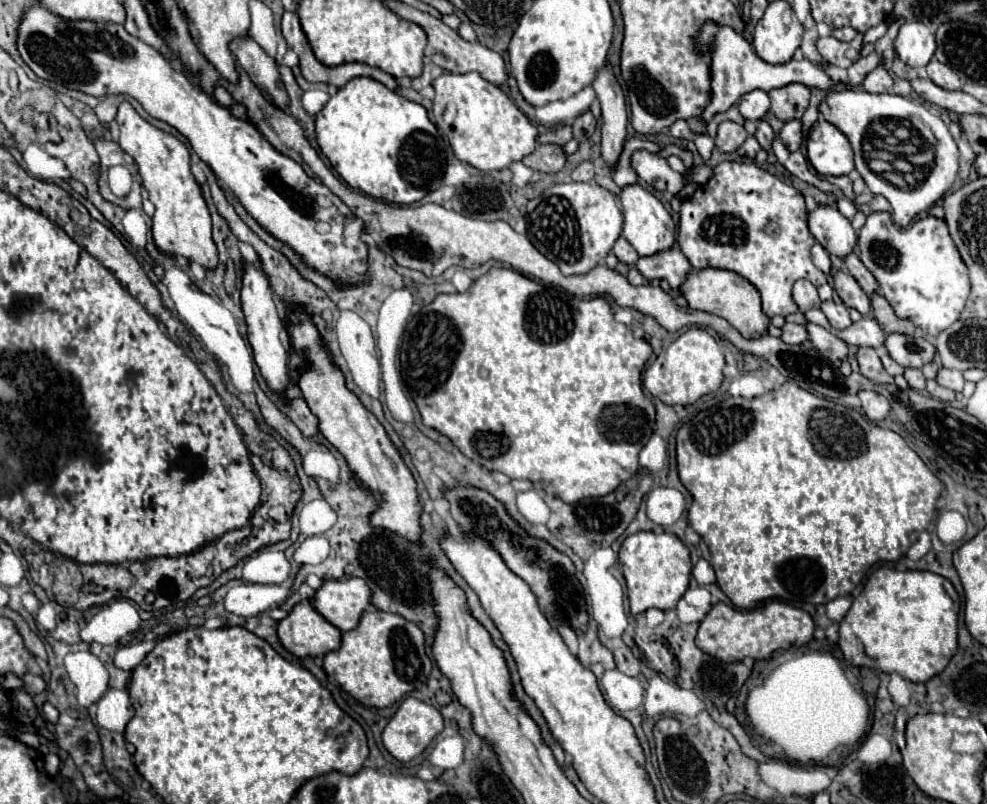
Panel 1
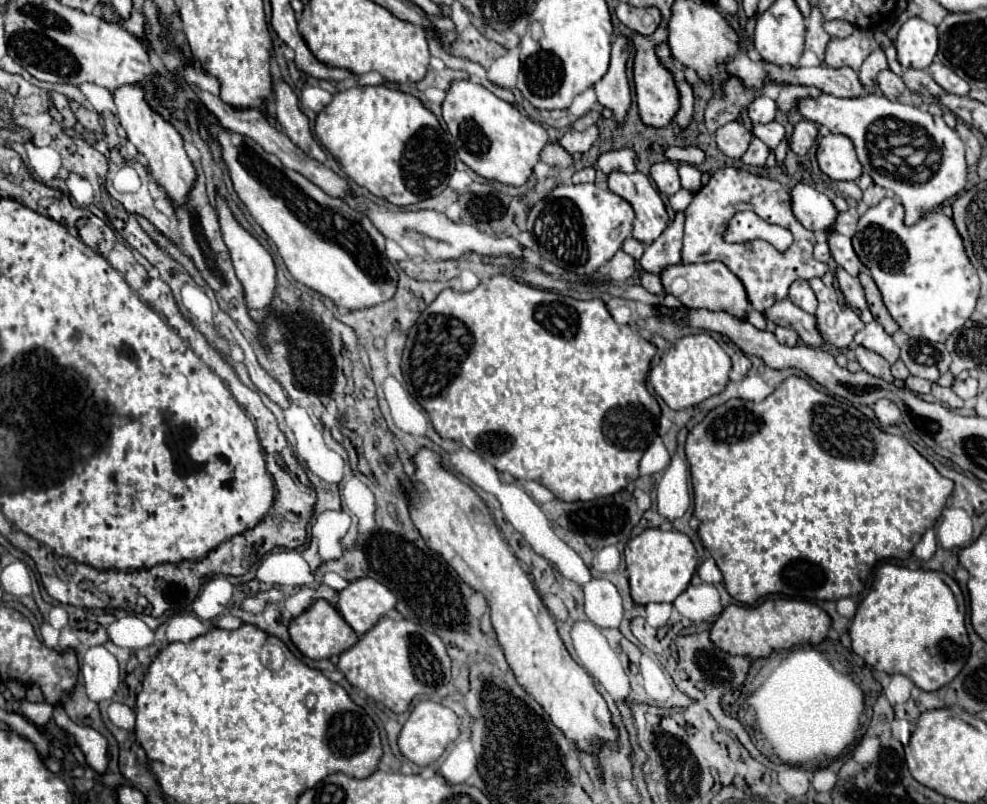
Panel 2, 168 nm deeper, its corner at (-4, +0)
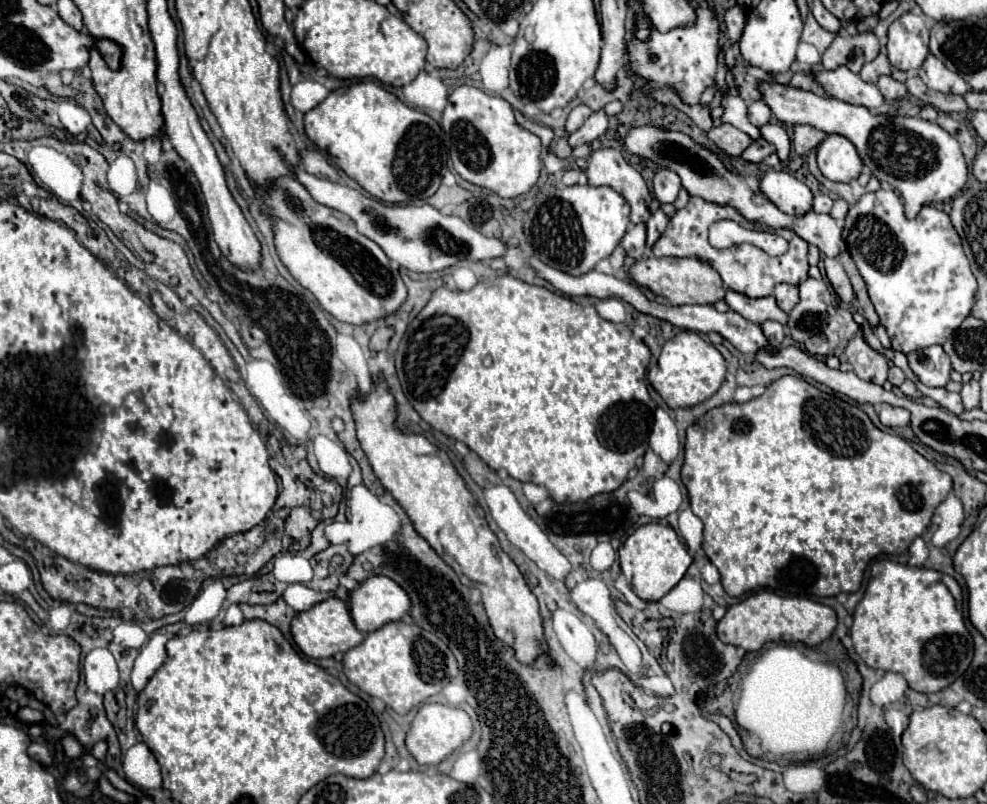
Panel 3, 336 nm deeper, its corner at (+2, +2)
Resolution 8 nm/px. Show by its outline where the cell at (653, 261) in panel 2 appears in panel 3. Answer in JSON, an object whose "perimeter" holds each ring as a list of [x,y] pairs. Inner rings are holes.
{"perimeter":[[[656,210],[656,212],[652,214],[652,218],[650,218],[650,222],[646,224],[646,228],[648,228],[646,246],[648,246],[648,248],[652,248],[652,246],[658,242],[658,238],[664,234],[666,226],[668,226],[668,216],[666,216],[662,210]]]}

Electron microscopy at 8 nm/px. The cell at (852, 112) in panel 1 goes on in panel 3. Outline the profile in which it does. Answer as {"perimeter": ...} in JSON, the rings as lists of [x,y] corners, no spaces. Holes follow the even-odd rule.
{"perimeter":[[[762,84],[764,102],[774,116],[786,124],[808,124],[826,134],[846,136],[858,150],[864,166],[880,180],[890,184],[904,202],[906,218],[916,218],[922,206],[954,198],[966,184],[966,162],[960,144],[936,122],[908,116],[874,114],[866,106],[854,106],[832,96],[816,96],[792,86]]]}

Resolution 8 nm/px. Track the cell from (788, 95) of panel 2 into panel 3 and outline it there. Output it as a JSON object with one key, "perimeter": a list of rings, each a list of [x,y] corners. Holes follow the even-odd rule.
{"perimeter":[[[806,72],[794,74],[792,80],[790,80],[790,86],[800,88],[800,90],[810,90],[810,92],[814,92],[814,94],[818,94],[818,96],[824,96],[824,94],[826,94],[826,92],[822,90],[822,86],[812,78],[812,74],[806,74]]]}

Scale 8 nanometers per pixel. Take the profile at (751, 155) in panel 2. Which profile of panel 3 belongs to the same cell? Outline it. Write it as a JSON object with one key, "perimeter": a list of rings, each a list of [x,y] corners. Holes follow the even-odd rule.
{"perimeter":[[[758,140],[758,142],[752,142],[752,144],[744,150],[742,158],[744,158],[746,162],[754,162],[754,164],[758,164],[758,162],[762,162],[762,158],[770,156],[774,150],[776,150],[776,148],[774,148],[772,144],[768,144],[766,140]]]}

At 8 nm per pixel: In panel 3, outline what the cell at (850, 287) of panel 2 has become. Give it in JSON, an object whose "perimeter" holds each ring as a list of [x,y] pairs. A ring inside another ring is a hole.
{"perimeter":[[[826,258],[826,260],[824,260],[824,266],[826,266],[826,276],[828,276],[832,288],[836,290],[836,294],[840,296],[840,300],[842,300],[844,304],[850,304],[852,298],[854,298],[854,292],[852,292],[850,278],[848,278],[844,266],[840,264],[840,260],[836,260],[836,258]]]}

